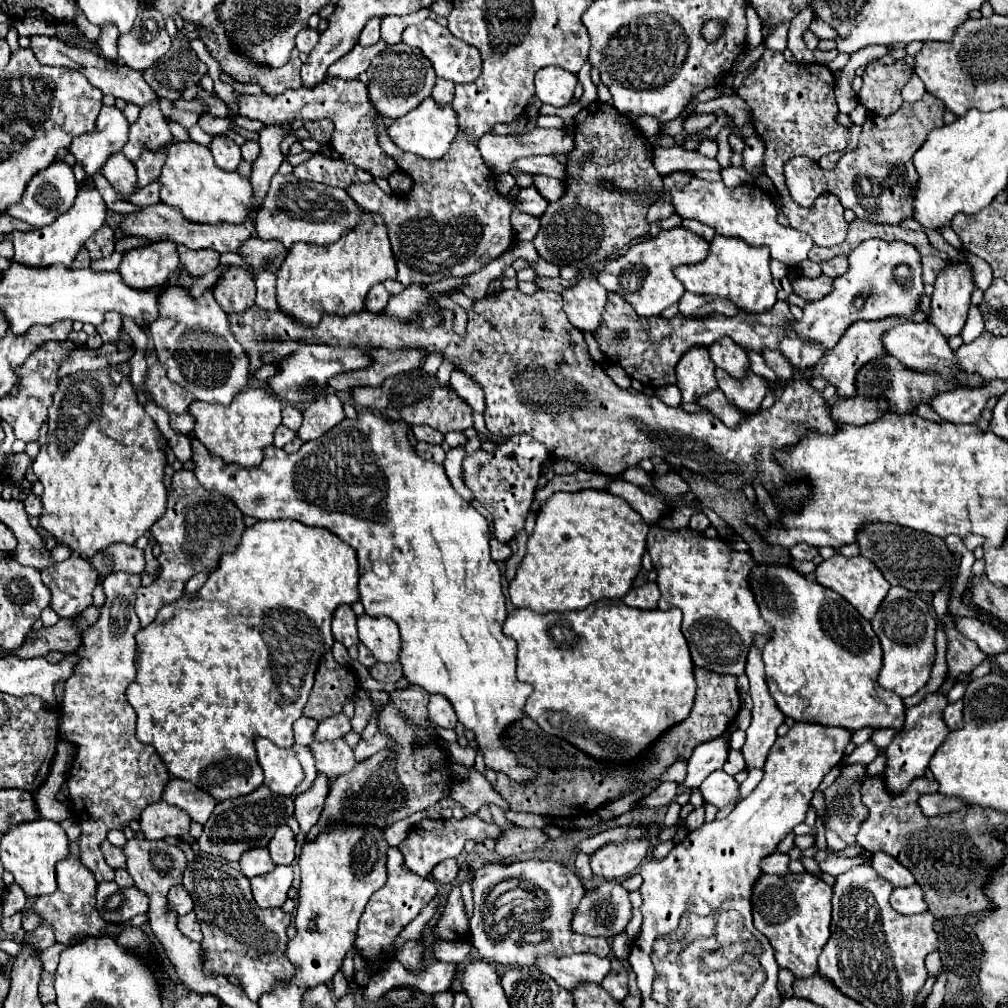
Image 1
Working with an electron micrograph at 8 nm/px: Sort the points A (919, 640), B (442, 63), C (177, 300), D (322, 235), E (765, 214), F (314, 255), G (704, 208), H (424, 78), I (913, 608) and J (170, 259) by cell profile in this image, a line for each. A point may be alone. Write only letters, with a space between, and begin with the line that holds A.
A I
B
C
D
E G
F
H
J

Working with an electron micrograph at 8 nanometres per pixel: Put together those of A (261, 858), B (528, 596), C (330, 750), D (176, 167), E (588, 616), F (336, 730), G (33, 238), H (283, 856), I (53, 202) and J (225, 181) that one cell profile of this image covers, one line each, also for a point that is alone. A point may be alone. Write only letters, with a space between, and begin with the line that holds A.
A
B
C
D J
E
F
G
H
I

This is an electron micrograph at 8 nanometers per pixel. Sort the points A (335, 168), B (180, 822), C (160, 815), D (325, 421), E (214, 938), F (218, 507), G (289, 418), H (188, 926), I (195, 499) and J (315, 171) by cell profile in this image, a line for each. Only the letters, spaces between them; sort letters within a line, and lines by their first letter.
A J
B C
D
E
F I
G
H

